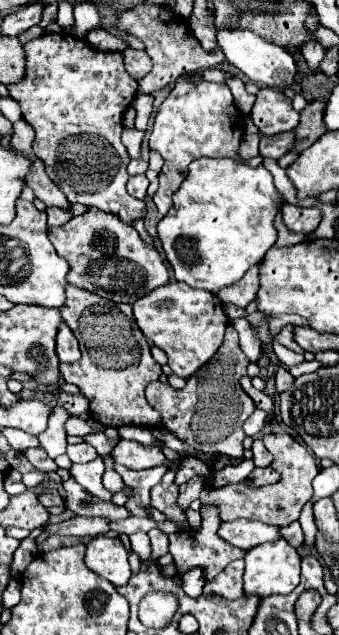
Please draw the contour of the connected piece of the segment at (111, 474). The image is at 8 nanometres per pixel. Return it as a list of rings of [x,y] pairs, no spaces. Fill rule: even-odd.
[[[109,456],[102,457],[105,463],[105,472],[102,477],[103,486],[112,494],[123,491],[125,486],[121,476],[114,470],[114,461]]]

